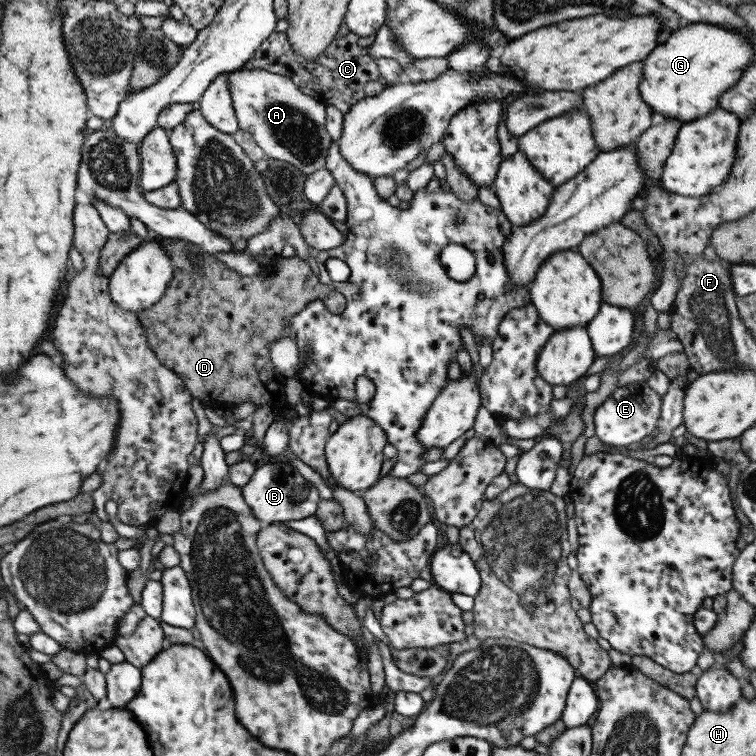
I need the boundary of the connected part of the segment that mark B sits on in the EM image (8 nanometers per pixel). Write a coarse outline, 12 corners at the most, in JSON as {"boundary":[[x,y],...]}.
{"boundary":[[260,461],[241,489],[262,525],[313,515],[320,498],[289,462]]}

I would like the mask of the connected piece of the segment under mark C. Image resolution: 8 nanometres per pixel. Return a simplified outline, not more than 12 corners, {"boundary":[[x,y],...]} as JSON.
{"boundary":[[273,31],[242,70],[295,82],[345,114],[380,82],[357,34],[337,36],[319,58],[293,58]]}

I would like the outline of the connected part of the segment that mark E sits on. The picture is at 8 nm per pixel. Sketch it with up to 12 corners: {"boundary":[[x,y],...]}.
{"boundary":[[645,381],[617,387],[592,415],[594,435],[629,446],[658,422]]}

